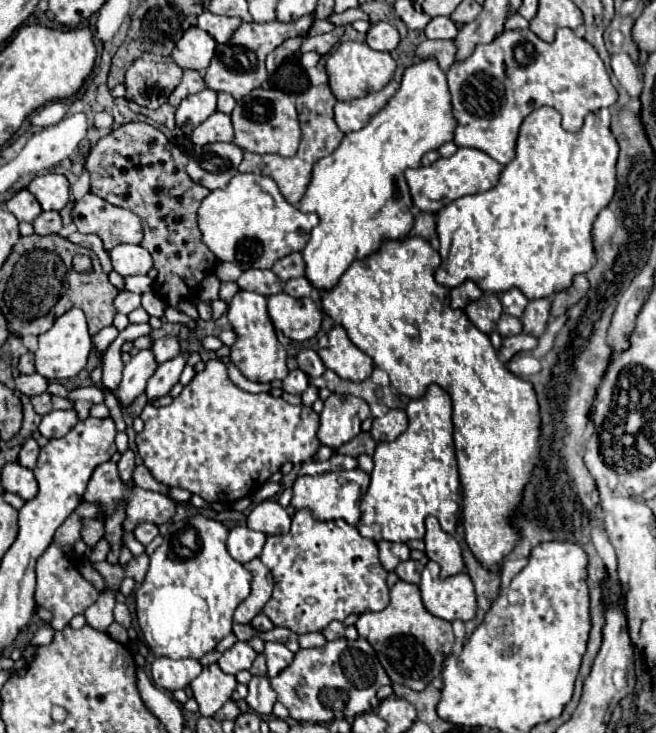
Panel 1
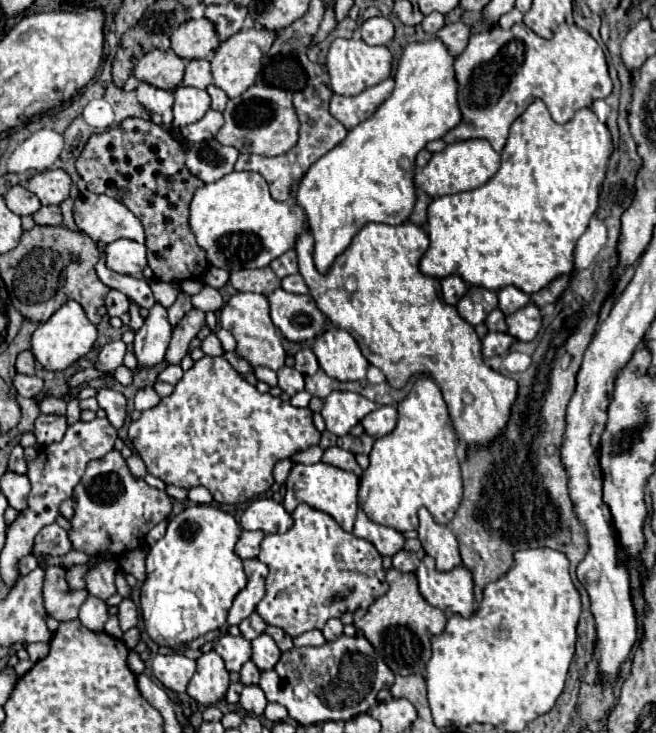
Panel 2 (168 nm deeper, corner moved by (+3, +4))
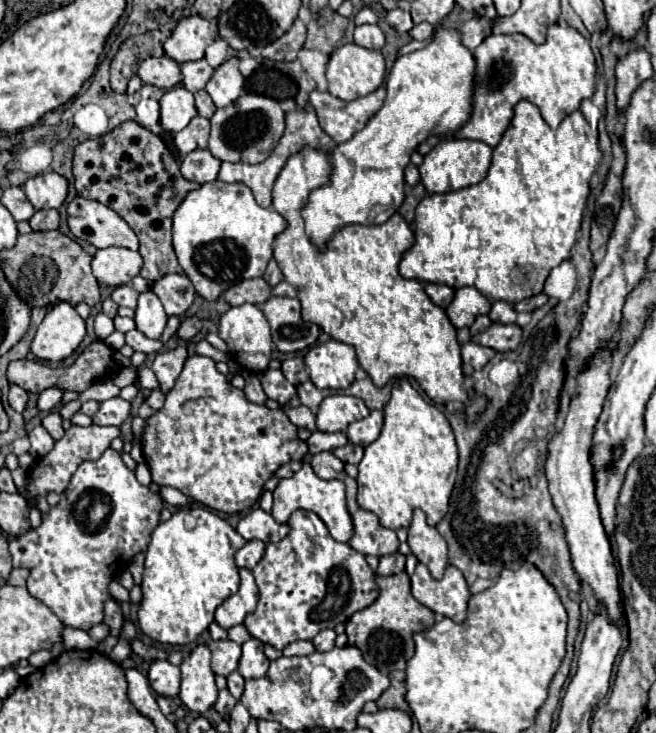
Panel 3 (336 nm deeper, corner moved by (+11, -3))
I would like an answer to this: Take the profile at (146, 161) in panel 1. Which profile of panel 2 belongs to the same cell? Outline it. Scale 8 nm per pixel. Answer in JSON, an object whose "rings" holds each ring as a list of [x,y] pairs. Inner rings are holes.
{"rings":[[[130,117],[124,119],[118,127],[112,127],[104,133],[92,135],[76,159],[76,169],[80,177],[86,181],[88,191],[92,193],[104,193],[122,205],[126,205],[140,221],[146,233],[146,249],[148,249],[148,267],[154,273],[154,279],[166,281],[166,283],[182,283],[186,279],[200,279],[208,267],[206,253],[202,247],[198,247],[196,237],[188,225],[188,215],[190,215],[190,201],[194,197],[194,191],[202,187],[204,183],[188,173],[186,165],[186,153],[180,147],[176,139],[170,137],[168,131],[164,131],[160,125],[140,119],[140,117]]]}

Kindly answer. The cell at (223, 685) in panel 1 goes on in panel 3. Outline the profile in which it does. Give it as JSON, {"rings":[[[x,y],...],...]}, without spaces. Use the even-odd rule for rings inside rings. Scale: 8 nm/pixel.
{"rings":[[[196,646],[188,658],[180,664],[182,670],[182,688],[180,700],[194,712],[206,712],[214,706],[218,698],[218,688],[214,684],[214,672],[210,668],[210,650],[208,646]]]}

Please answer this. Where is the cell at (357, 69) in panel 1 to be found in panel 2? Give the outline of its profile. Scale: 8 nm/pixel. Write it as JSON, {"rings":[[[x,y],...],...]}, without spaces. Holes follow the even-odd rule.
{"rings":[[[334,39],[326,57],[326,69],[330,75],[330,89],[338,95],[352,97],[368,89],[368,85],[378,85],[392,71],[392,53],[388,47],[370,47],[362,39]]]}

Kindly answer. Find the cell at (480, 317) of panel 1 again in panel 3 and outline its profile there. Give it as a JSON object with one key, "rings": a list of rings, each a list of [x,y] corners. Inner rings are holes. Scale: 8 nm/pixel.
{"rings":[[[458,288],[454,300],[446,308],[446,314],[456,328],[464,328],[472,326],[476,316],[488,314],[490,308],[492,302],[486,296],[482,296],[476,288]]]}

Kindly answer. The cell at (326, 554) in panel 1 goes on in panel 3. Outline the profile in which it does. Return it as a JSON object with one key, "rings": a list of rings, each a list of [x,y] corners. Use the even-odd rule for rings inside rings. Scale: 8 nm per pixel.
{"rings":[[[296,510],[288,520],[288,536],[278,544],[268,544],[264,558],[252,570],[256,584],[260,588],[258,606],[246,616],[244,626],[250,636],[278,650],[296,640],[312,640],[320,630],[334,628],[338,622],[346,622],[354,612],[364,610],[378,598],[378,586],[374,582],[374,572],[368,566],[364,554],[356,552],[350,544],[336,542],[326,524],[310,510]]]}

